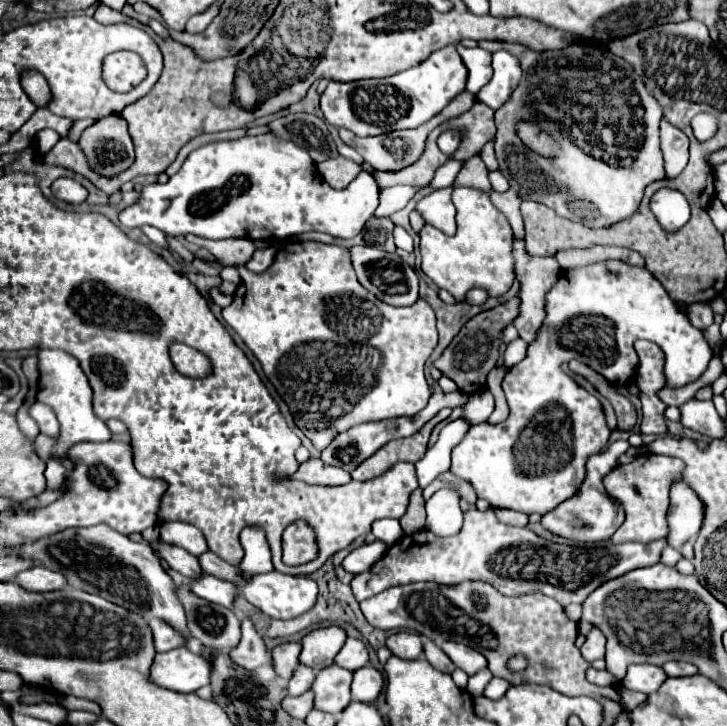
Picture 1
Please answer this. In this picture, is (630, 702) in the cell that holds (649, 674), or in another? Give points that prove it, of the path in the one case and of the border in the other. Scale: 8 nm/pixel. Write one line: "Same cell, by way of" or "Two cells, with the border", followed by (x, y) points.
Two cells, with the border (620, 686), (624, 686), (626, 687), (626, 689), (630, 689), (630, 691), (645, 693), (649, 696)

